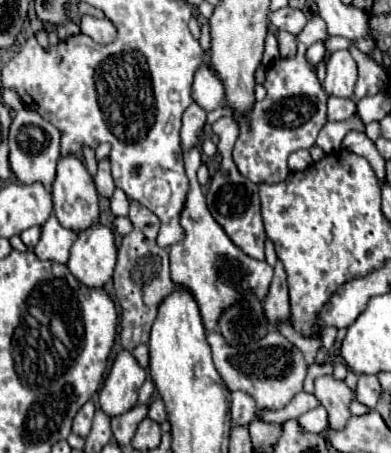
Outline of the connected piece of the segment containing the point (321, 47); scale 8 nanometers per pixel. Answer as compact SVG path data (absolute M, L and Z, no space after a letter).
M317 42L317 44L313 44L313 46L307 50L307 58L309 58L309 62L313 62L315 66L321 62L323 56L325 56L325 42Z

